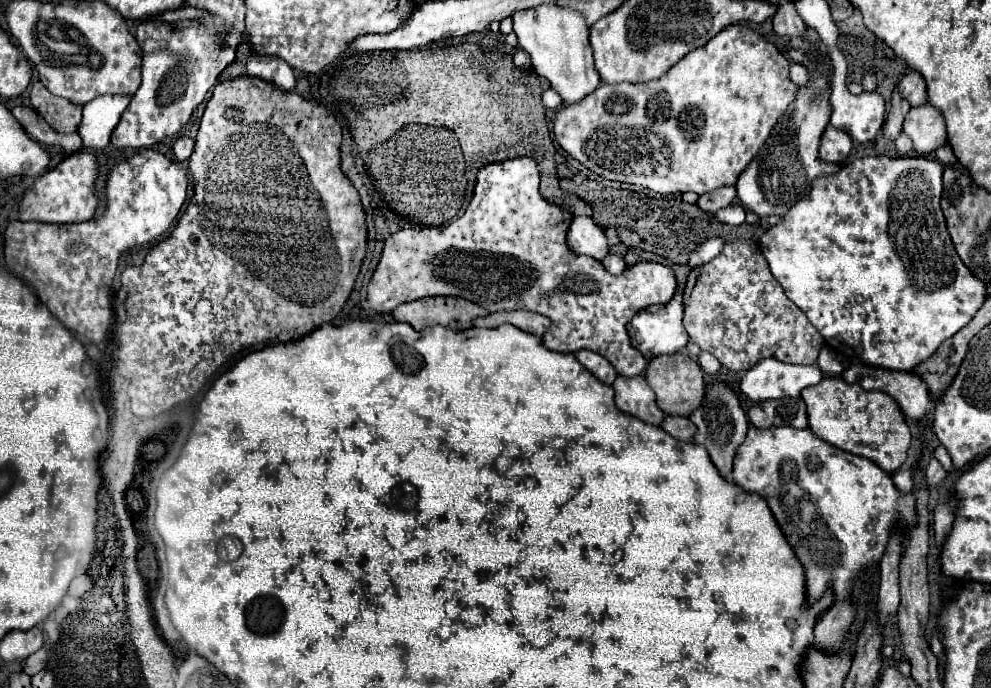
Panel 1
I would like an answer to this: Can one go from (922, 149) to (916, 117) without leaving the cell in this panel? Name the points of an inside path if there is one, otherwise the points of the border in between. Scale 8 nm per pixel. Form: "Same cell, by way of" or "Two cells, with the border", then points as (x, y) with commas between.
Same cell, by way of (924, 123)

